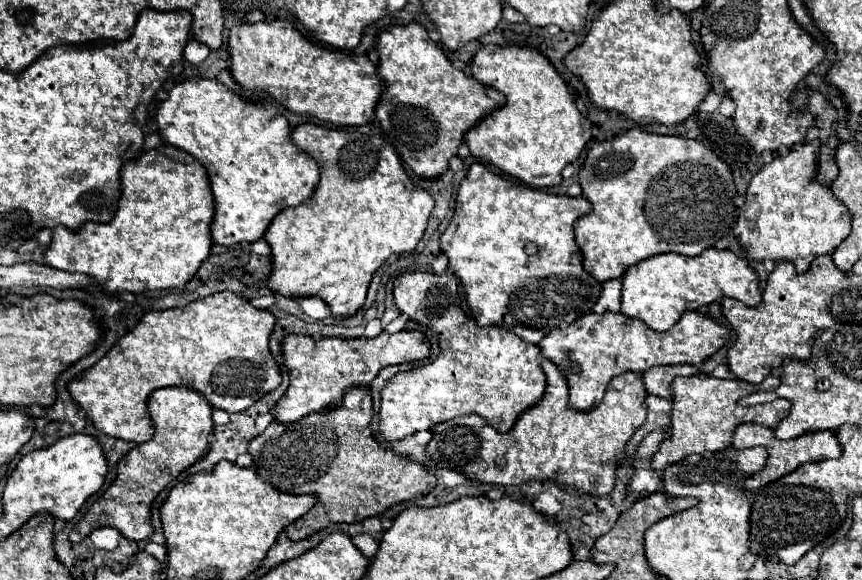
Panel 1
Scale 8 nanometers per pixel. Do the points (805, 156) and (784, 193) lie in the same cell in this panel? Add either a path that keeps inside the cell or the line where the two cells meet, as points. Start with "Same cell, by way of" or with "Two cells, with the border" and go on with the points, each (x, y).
Same cell, by way of (795, 185)

